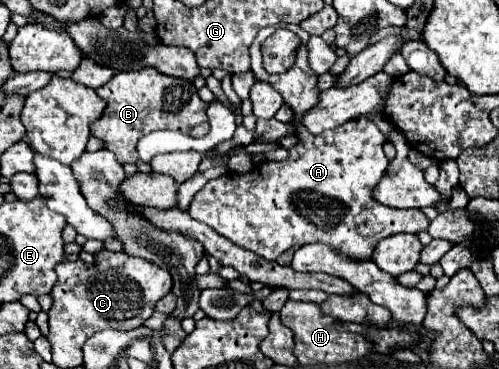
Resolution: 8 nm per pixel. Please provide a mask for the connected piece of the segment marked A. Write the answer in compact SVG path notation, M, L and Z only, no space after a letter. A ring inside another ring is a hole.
M362 115L337 128L335 132L323 132L317 136L309 134L305 128L297 134L299 144L291 148L291 158L281 162L263 162L257 164L247 174L227 172L215 180L209 180L193 198L189 206L191 218L211 226L217 234L229 238L233 244L251 250L267 260L275 260L279 254L293 246L302 246L309 242L327 244L345 258L353 260L371 260L375 246L393 234L409 232L417 234L429 228L429 220L421 210L395 210L383 206L371 198L375 186L385 174L389 160L383 154L385 136L377 126Z

